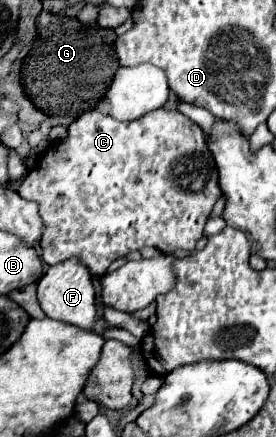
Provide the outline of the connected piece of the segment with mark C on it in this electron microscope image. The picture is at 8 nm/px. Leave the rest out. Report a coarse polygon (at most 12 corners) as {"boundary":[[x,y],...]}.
{"boundary":[[178,110],[38,154],[46,264],[194,250],[222,192]]}

